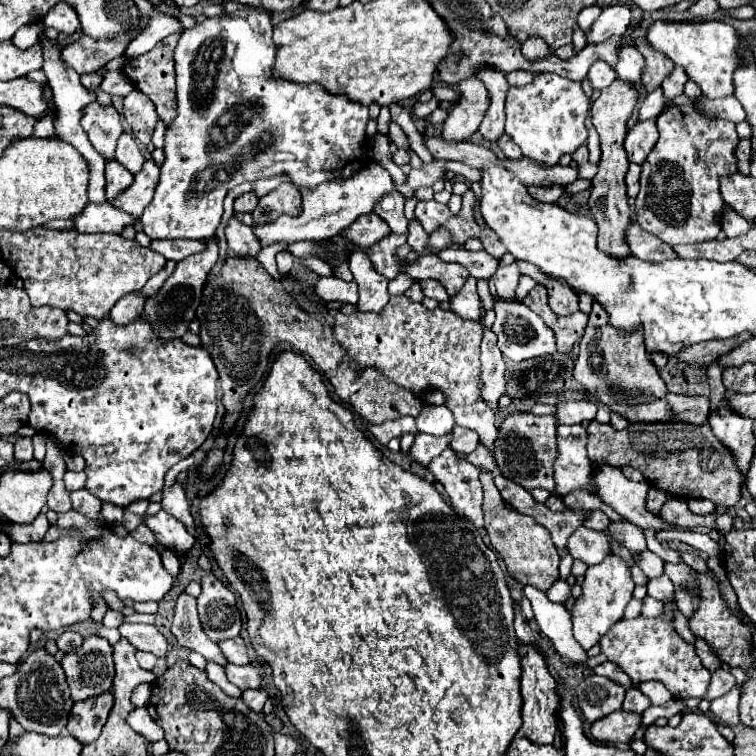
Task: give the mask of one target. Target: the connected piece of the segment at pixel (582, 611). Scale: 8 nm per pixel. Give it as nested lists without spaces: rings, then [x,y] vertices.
[[[610,553],[602,563],[588,567],[586,579],[582,585],[582,597],[576,601],[574,609],[570,611],[572,623],[574,623],[574,637],[584,649],[590,649],[592,645],[596,645],[600,637],[616,621],[622,619],[628,601],[632,599],[632,591],[634,591],[634,581],[630,575],[630,567],[622,557],[616,557]]]

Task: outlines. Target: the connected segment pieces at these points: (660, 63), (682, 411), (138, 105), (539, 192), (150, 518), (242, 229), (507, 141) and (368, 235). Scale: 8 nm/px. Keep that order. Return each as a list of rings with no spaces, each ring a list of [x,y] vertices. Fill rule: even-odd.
[[[636,39],[636,45],[638,45],[638,51],[642,53],[644,61],[646,61],[646,67],[644,67],[644,73],[642,73],[642,85],[648,89],[648,91],[654,91],[656,87],[660,87],[660,83],[664,81],[664,77],[670,75],[674,63],[664,57],[664,53],[652,49],[648,45],[646,39]]]
[[[668,393],[666,399],[678,421],[694,423],[694,425],[702,425],[708,421],[708,409],[710,409],[708,397],[684,397],[684,395]]]
[[[134,89],[130,95],[124,97],[124,119],[128,121],[134,137],[142,143],[148,145],[150,137],[154,133],[158,115],[156,115],[156,107],[154,103],[148,99],[148,95],[144,95],[142,91]]]
[[[550,185],[550,187],[528,187],[528,193],[542,201],[542,203],[556,203],[558,197],[564,193],[562,185]]]
[[[160,509],[156,515],[146,515],[144,517],[144,525],[148,529],[152,529],[152,533],[156,535],[156,541],[164,547],[174,545],[180,553],[188,553],[194,545],[194,537],[186,531],[184,523],[178,521],[174,515],[170,515],[168,511]]]
[[[230,217],[224,233],[226,233],[226,241],[228,241],[230,251],[238,257],[256,257],[262,249],[260,241],[252,233],[252,227],[244,225],[236,217]]]
[[[504,135],[504,137],[500,137],[500,141],[498,141],[498,147],[504,151],[504,155],[508,157],[508,159],[514,159],[514,161],[518,161],[518,157],[522,155],[520,153],[520,147],[508,137],[508,135]]]
[[[368,213],[368,217],[360,217],[360,221],[354,221],[340,235],[358,247],[370,247],[382,237],[390,235],[390,227],[376,213]]]

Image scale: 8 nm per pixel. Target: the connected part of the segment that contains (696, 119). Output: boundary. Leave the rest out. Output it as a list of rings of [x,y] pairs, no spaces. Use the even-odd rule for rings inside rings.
[[[670,105],[658,115],[658,131],[660,137],[656,147],[642,163],[640,193],[636,197],[638,225],[668,245],[716,239],[720,233],[720,215],[724,211],[724,201],[720,197],[720,177],[738,171],[734,153],[740,139],[736,135],[736,125],[724,119],[710,119],[702,115],[694,105]]]

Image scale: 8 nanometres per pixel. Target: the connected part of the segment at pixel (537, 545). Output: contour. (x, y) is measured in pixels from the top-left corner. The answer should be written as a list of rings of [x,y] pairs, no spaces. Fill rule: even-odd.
[[[482,473],[480,481],[484,485],[484,519],[486,519],[486,531],[490,537],[490,543],[494,547],[494,551],[498,551],[508,567],[508,573],[520,581],[522,585],[532,585],[540,591],[548,591],[554,581],[560,577],[558,575],[558,551],[550,539],[548,529],[544,529],[542,525],[538,525],[536,521],[532,521],[532,517],[524,517],[522,513],[516,513],[516,509],[508,507],[500,493],[494,487],[492,475],[490,473]]]

